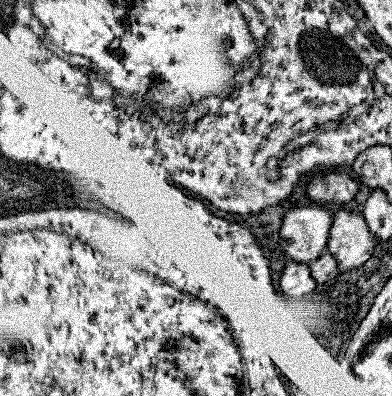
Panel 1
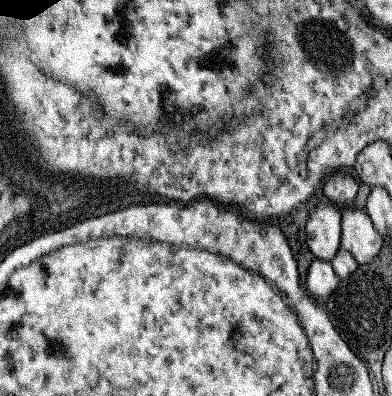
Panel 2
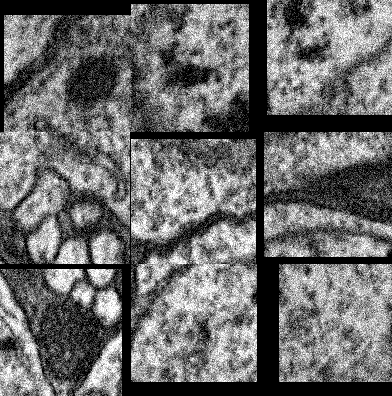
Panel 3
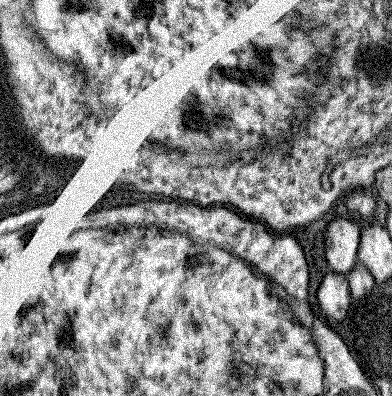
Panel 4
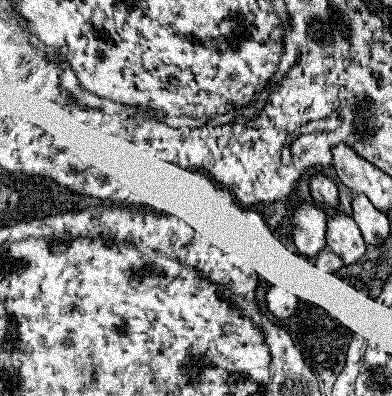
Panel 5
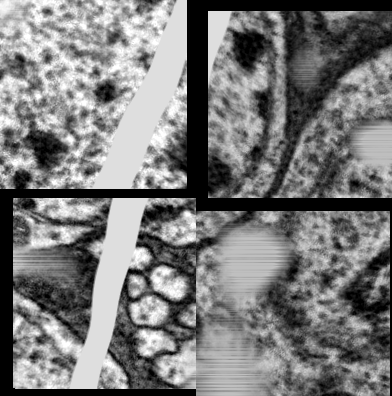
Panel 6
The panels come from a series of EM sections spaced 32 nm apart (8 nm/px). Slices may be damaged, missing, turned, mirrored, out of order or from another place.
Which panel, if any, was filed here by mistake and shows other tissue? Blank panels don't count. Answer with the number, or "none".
none

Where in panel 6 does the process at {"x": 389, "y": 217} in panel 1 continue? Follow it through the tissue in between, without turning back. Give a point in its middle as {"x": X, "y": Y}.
{"x": 145, "y": 342}

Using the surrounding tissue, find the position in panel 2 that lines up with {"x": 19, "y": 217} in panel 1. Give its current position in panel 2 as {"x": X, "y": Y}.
{"x": 72, "y": 230}

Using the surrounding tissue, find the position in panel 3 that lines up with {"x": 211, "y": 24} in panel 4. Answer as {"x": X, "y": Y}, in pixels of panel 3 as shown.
{"x": 200, "y": 39}

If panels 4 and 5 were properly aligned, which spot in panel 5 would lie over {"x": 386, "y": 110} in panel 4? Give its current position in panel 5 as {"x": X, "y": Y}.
{"x": 337, "y": 81}

